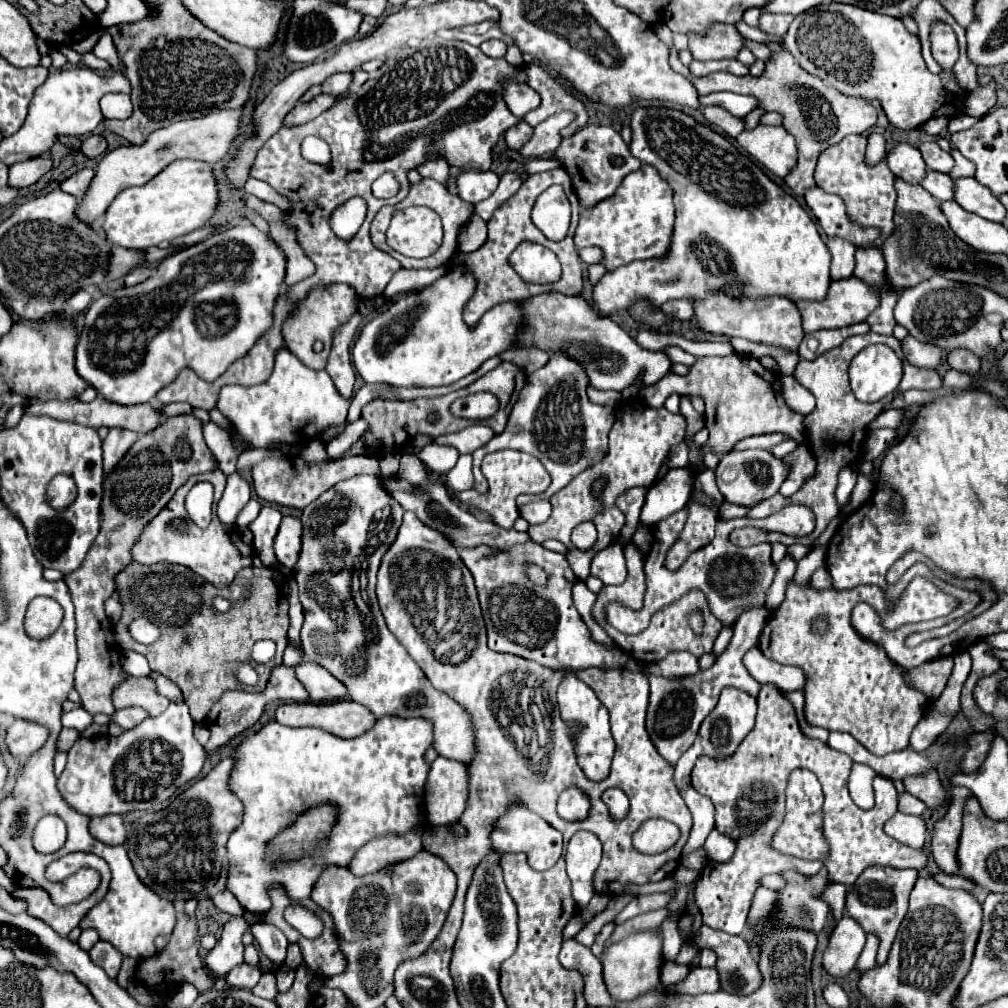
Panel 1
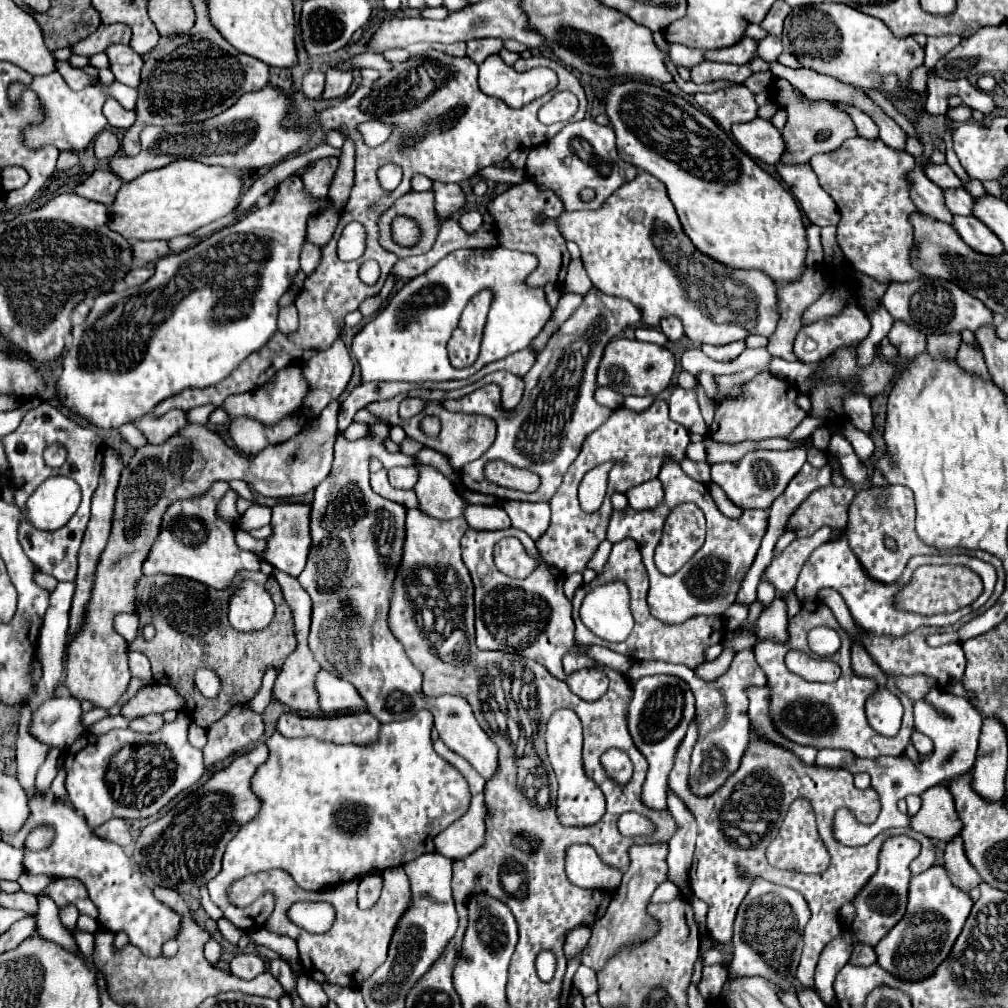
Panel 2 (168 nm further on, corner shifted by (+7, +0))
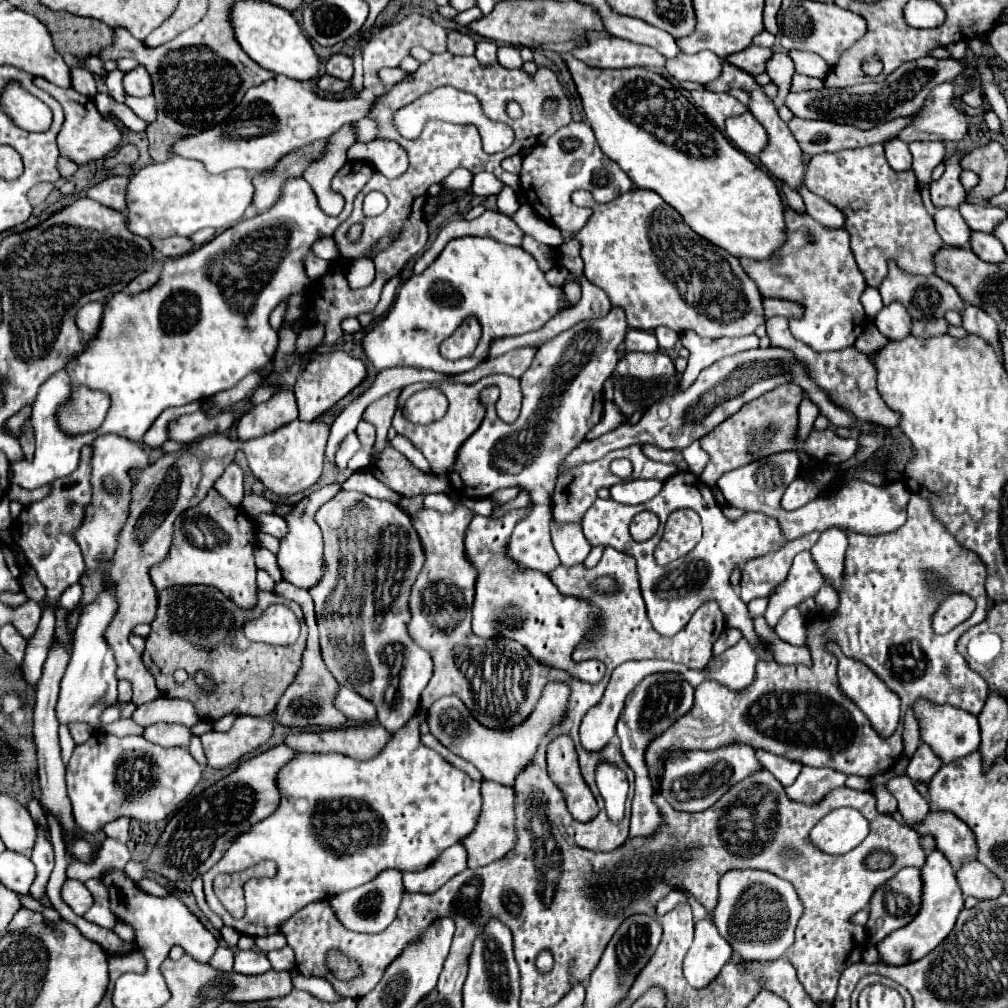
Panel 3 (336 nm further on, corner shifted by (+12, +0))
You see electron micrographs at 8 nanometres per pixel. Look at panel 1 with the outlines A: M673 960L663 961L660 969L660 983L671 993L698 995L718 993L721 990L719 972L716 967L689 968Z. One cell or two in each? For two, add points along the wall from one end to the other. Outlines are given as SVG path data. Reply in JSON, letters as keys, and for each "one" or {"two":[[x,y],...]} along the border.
{"A":{"two":[[691,969],[683,980],[666,986]]}}

